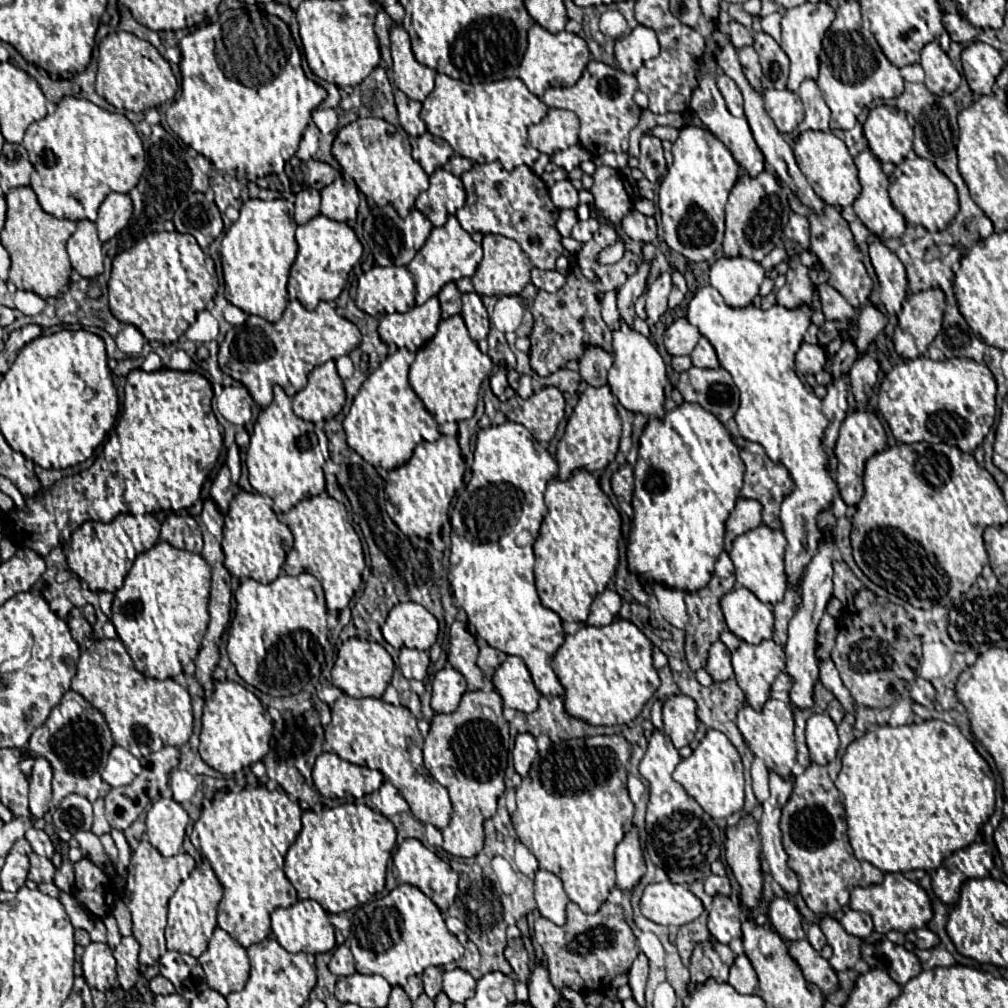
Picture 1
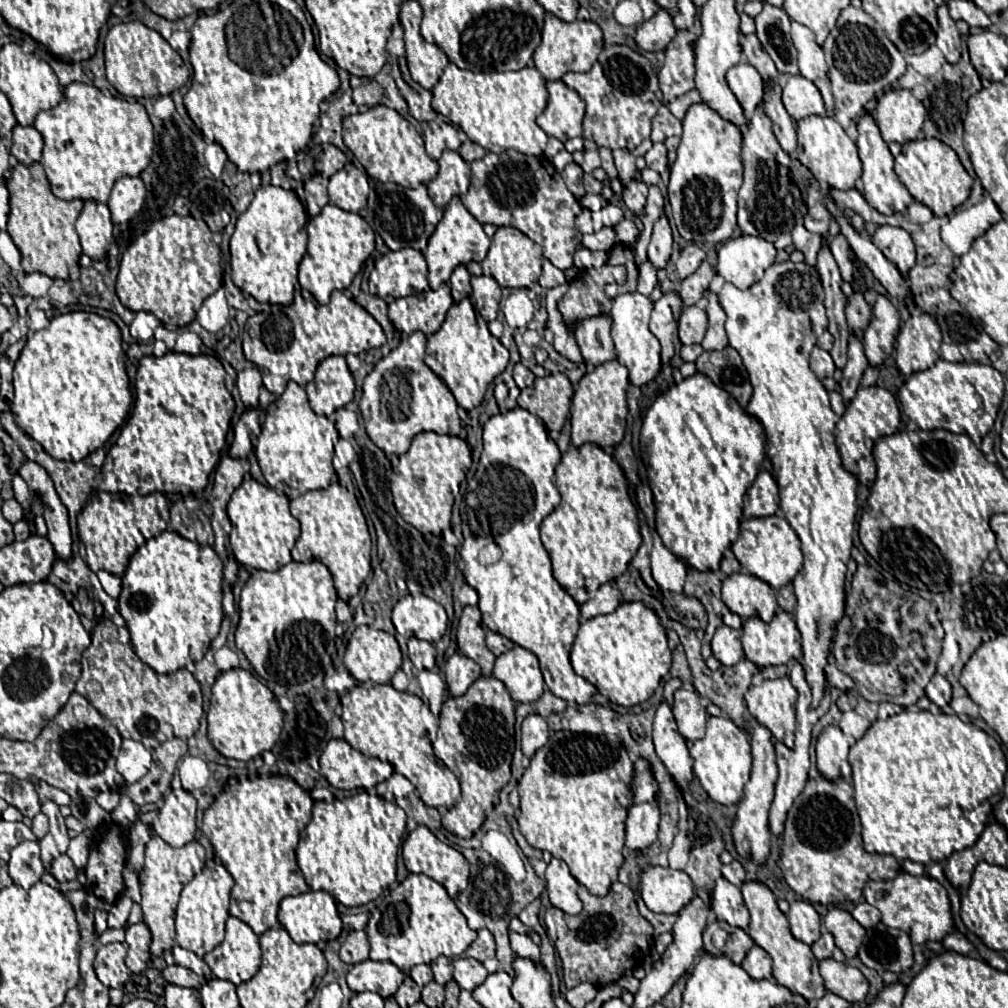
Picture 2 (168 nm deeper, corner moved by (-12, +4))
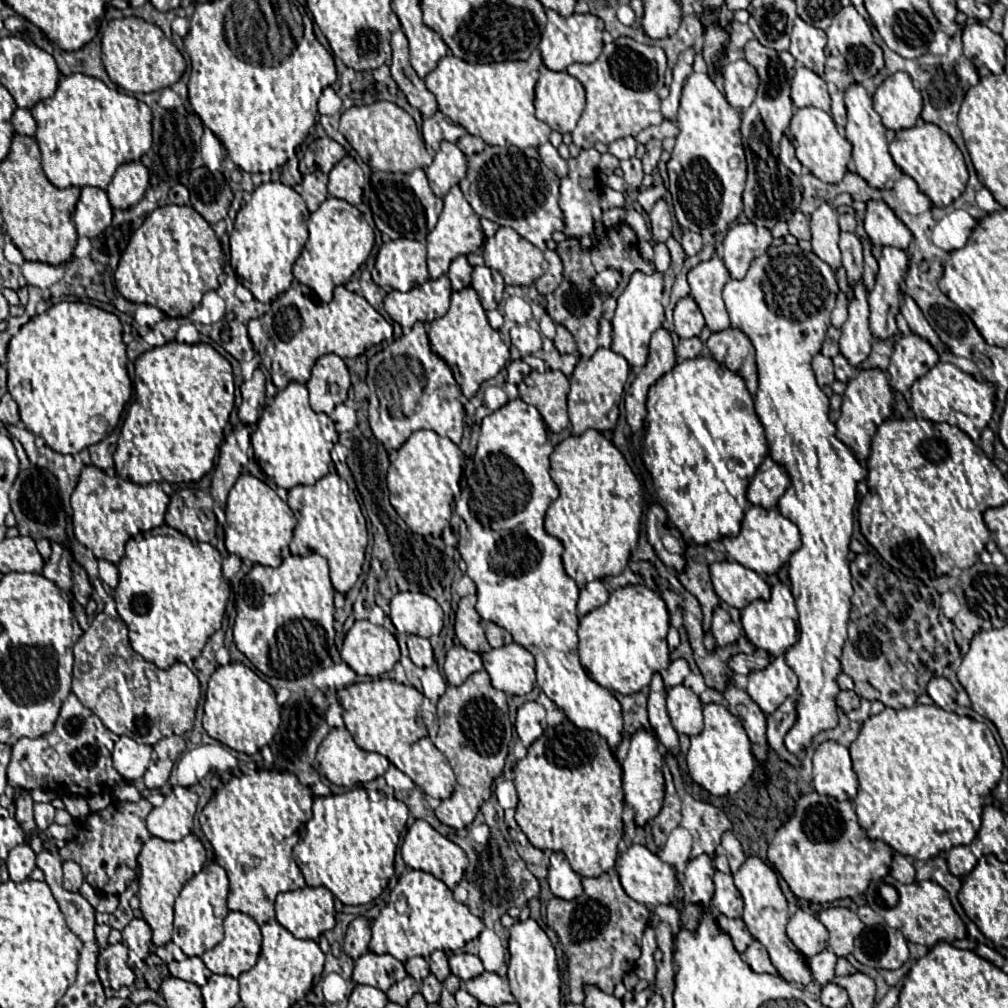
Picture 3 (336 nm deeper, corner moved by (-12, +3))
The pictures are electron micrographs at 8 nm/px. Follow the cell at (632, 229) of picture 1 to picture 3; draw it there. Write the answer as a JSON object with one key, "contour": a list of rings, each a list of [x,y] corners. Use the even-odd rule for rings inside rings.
{"contour":[[[628,158],[624,162],[620,162],[620,168],[624,172],[624,180],[628,184],[630,190],[640,190],[642,186],[642,178],[644,178],[644,172],[642,172],[642,162],[638,158]]]}

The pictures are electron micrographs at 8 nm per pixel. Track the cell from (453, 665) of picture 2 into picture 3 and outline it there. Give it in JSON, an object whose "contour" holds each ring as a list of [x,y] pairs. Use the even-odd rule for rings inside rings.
{"contour":[[[454,646],[448,654],[446,654],[446,662],[444,662],[444,674],[448,684],[452,686],[460,686],[466,682],[468,676],[480,672],[482,666],[482,658],[476,652],[466,650],[464,646]]]}

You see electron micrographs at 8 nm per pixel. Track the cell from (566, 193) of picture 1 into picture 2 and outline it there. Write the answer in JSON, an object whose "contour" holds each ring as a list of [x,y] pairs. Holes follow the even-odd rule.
{"contour":[[[572,161],[572,163],[568,163],[568,165],[562,169],[560,175],[562,175],[564,183],[568,185],[568,189],[574,193],[574,197],[576,197],[576,199],[582,199],[584,193],[586,193],[586,191],[584,191],[584,185],[582,185],[582,175],[584,175],[582,167]]]}

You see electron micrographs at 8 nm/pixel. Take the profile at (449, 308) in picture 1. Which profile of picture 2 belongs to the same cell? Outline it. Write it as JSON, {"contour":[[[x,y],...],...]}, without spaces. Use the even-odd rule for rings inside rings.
{"contour":[[[458,265],[450,277],[450,287],[452,287],[452,297],[454,301],[462,301],[464,297],[468,297],[472,293],[472,287],[470,287],[470,273],[466,269],[466,265]]]}

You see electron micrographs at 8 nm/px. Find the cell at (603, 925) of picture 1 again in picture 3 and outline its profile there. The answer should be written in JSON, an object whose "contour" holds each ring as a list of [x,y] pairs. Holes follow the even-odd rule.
{"contour":[[[614,870],[604,872],[600,878],[584,878],[584,894],[580,898],[570,902],[552,898],[548,902],[546,924],[558,934],[568,958],[572,1002],[584,1002],[584,984],[592,984],[602,992],[612,994],[614,986],[622,982],[622,976],[634,970],[636,960],[640,958],[648,918],[650,910],[624,892]]]}

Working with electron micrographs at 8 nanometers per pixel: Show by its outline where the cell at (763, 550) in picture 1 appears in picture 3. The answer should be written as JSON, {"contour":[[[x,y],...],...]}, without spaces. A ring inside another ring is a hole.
{"contour":[[[750,506],[744,512],[742,530],[736,538],[724,538],[722,544],[726,546],[726,552],[732,560],[742,564],[744,568],[750,568],[758,574],[778,574],[784,564],[788,564],[788,558],[792,556],[792,550],[800,548],[800,532],[798,528],[784,518],[776,508],[764,510],[758,506]]]}

